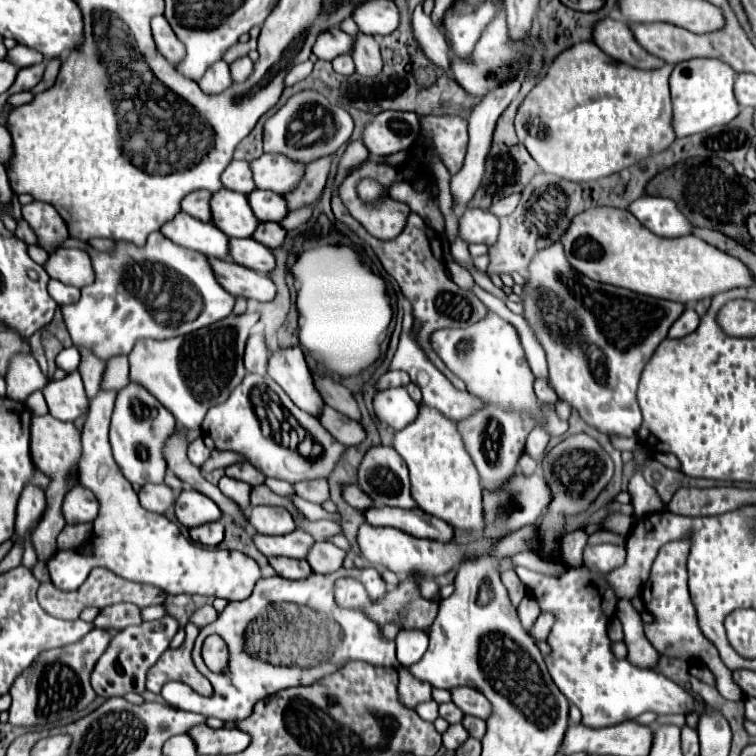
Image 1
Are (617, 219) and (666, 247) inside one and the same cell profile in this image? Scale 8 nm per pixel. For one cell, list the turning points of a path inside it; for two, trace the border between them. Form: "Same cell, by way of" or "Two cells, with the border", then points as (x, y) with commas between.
Same cell, by way of (636, 239)

